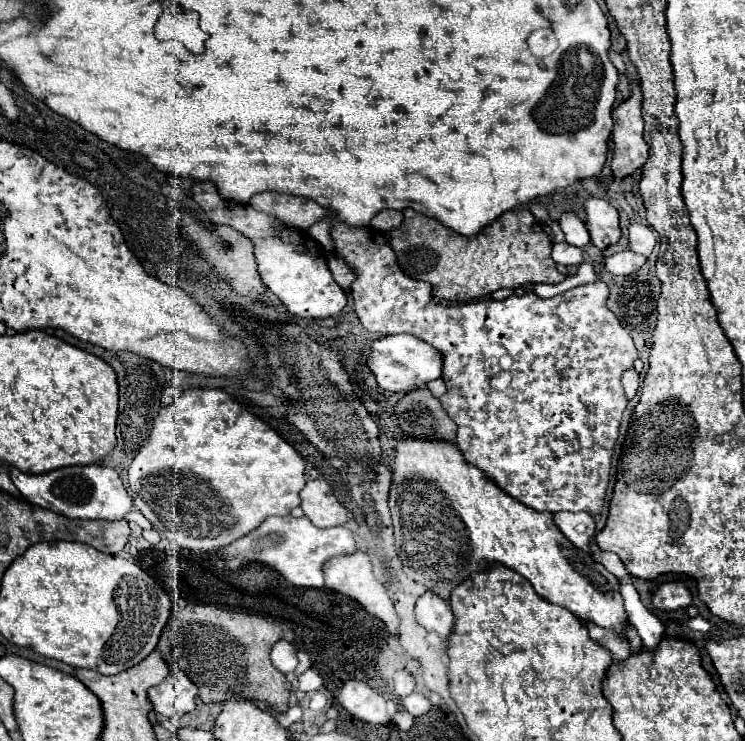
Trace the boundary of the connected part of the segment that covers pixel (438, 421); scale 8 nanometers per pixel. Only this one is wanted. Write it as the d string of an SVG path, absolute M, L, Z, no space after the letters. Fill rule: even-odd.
M426 388L408 392L396 404L396 414L400 422L398 426L406 436L440 438L448 442L456 440L456 424L444 412L440 400Z

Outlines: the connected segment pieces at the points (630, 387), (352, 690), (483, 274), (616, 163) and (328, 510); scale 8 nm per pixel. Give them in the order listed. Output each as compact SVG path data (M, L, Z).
M634 368L626 370L626 374L622 374L622 384L624 384L624 390L626 390L628 400L634 398L634 394L638 390L638 372Z
M350 680L338 692L338 702L358 720L370 724L386 724L388 722L388 708L386 698L370 688L366 682Z
M406 208L402 226L388 232L388 242L396 252L400 268L410 278L430 282L434 296L450 302L468 302L500 288L518 288L538 282L558 284L566 278L556 270L556 262L550 256L550 236L528 208L504 212L476 236L462 236L446 228L440 220Z
M630 82L630 98L614 108L614 156L610 160L612 174L624 178L644 166L646 162L646 142L642 140L644 120L642 120L642 88L636 82Z
M324 478L310 480L302 488L300 498L302 509L298 506L293 509L292 514L296 517L306 514L318 528L342 526L348 520L348 510L336 500L330 484Z

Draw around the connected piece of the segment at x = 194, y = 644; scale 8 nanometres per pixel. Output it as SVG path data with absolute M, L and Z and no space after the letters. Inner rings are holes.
M192 606L192 610L172 608L172 618L164 628L158 650L170 668L182 670L198 686L204 704L220 704L236 698L262 700L276 712L288 710L290 680L270 662L274 642L282 638L278 624L256 614L220 610L216 606Z

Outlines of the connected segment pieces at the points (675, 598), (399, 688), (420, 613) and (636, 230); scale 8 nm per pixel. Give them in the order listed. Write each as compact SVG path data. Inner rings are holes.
M680 580L678 582L666 582L658 588L652 602L660 610L678 610L678 608L686 608L692 602L692 592Z
M398 670L394 676L394 690L398 696L408 696L414 690L414 678L406 670Z
M426 592L418 598L416 620L420 626L438 632L442 636L442 640L448 638L448 634L452 632L452 624L454 624L454 616L452 616L452 610L446 604L446 600L442 600L430 592Z
M630 224L628 238L630 238L632 252L638 252L642 256L650 256L650 252L654 250L654 244L656 244L654 232L644 224Z

